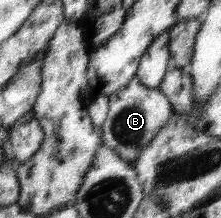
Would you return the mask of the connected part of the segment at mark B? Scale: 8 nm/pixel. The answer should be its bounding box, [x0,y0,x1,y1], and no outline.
[101,76,173,163]

